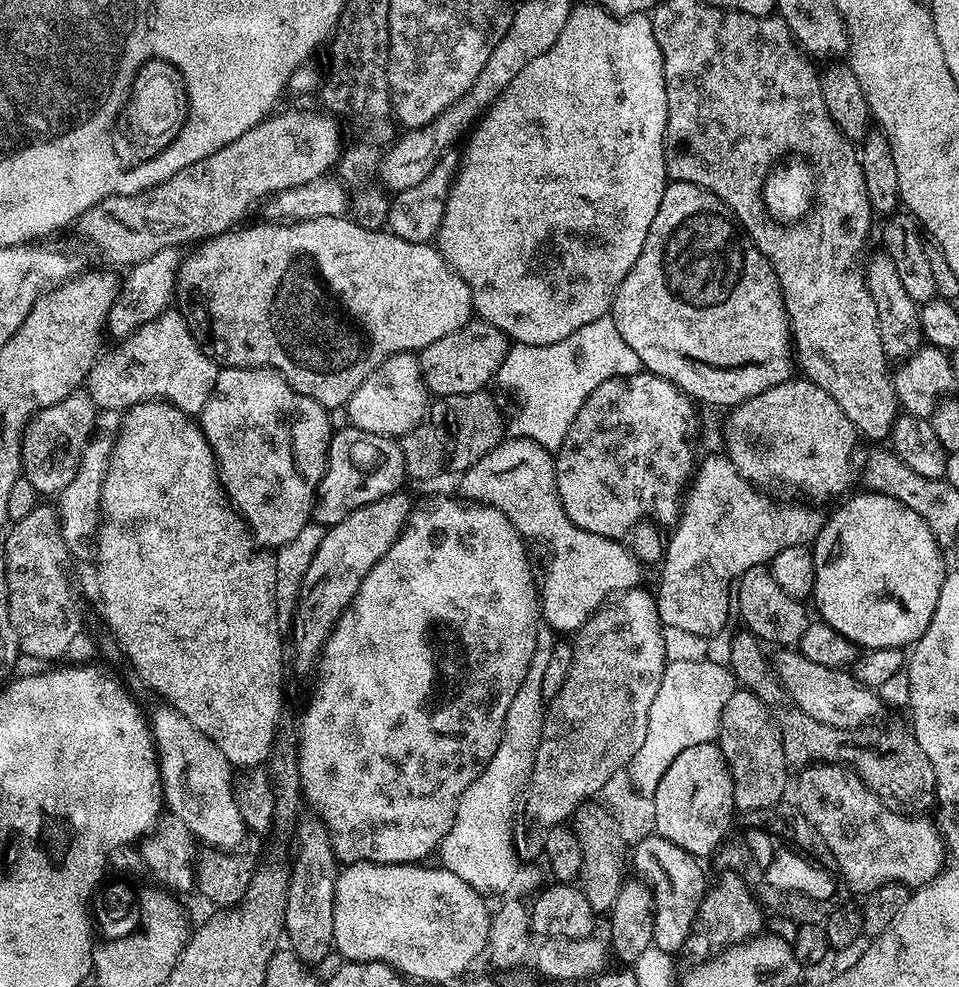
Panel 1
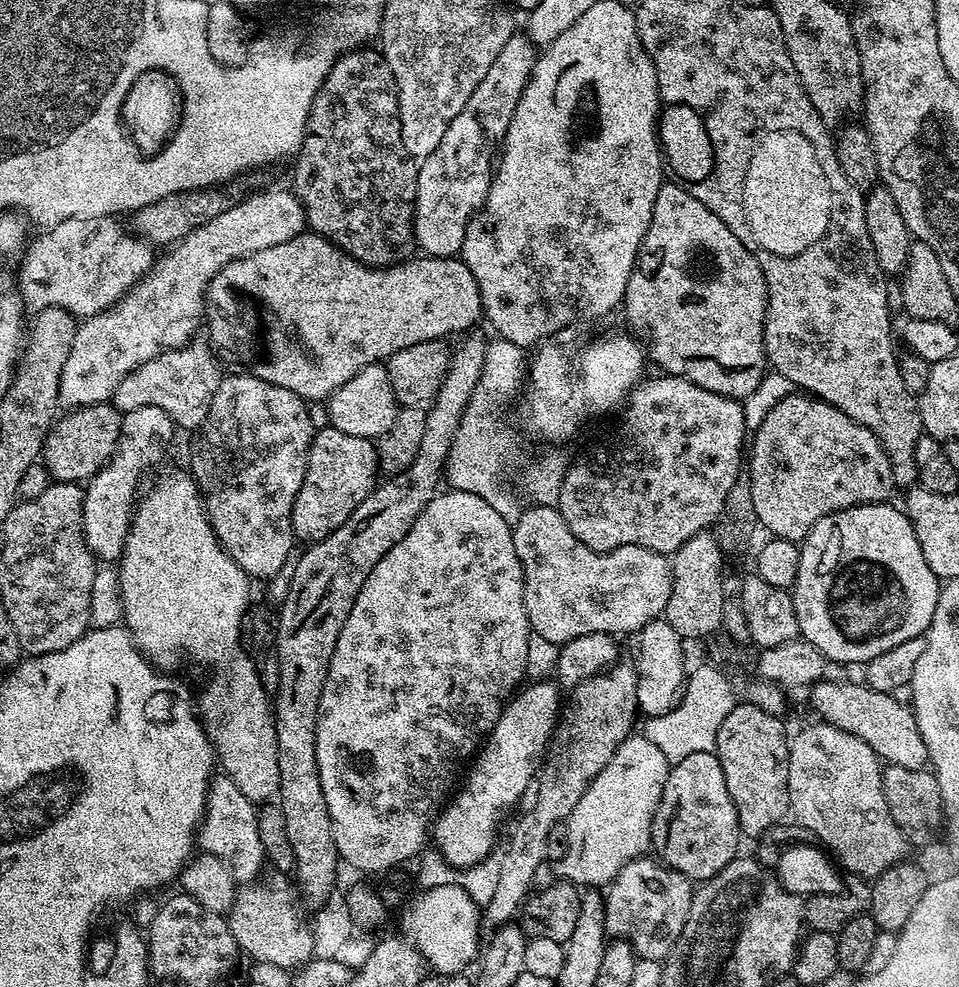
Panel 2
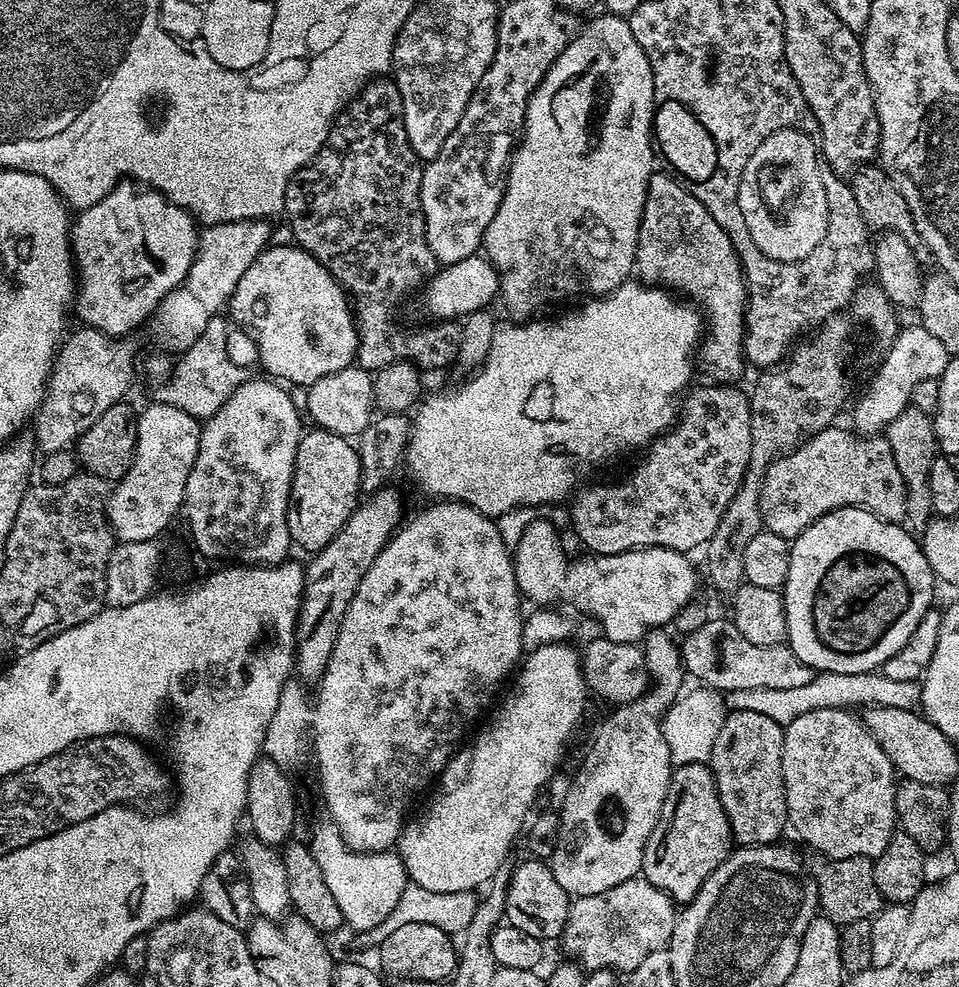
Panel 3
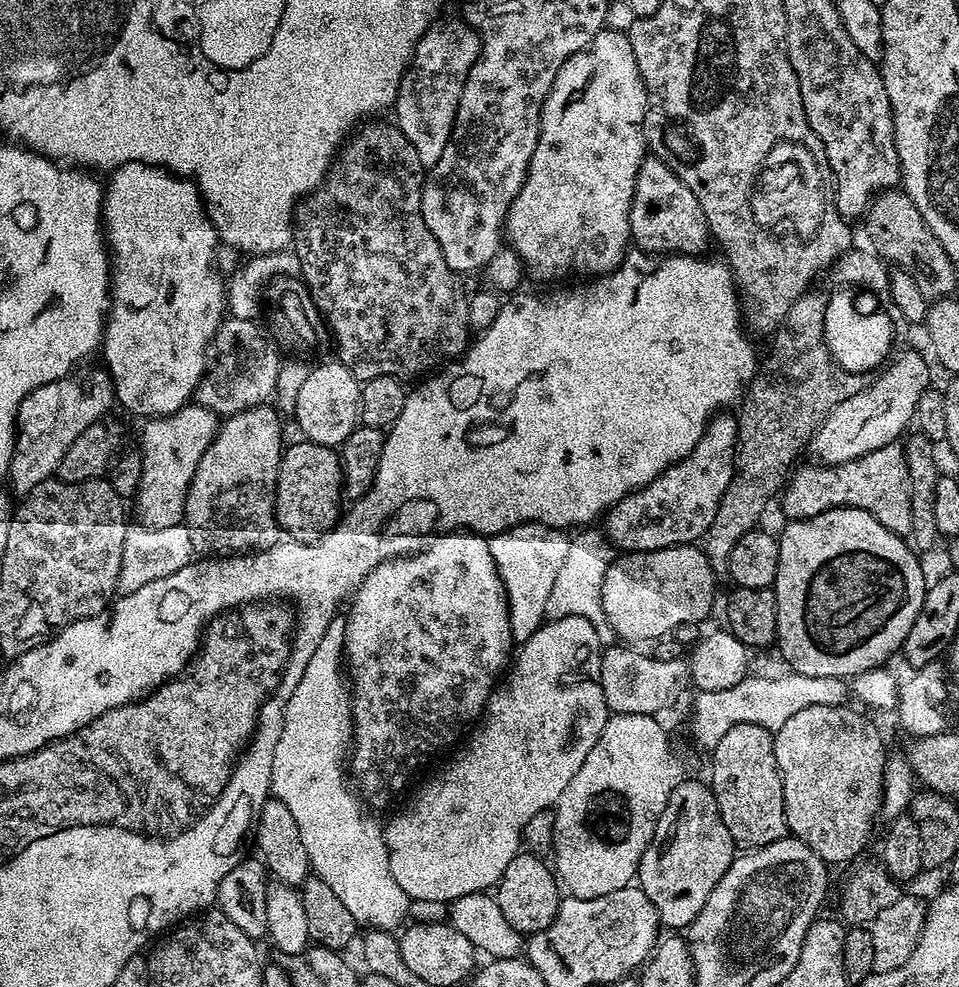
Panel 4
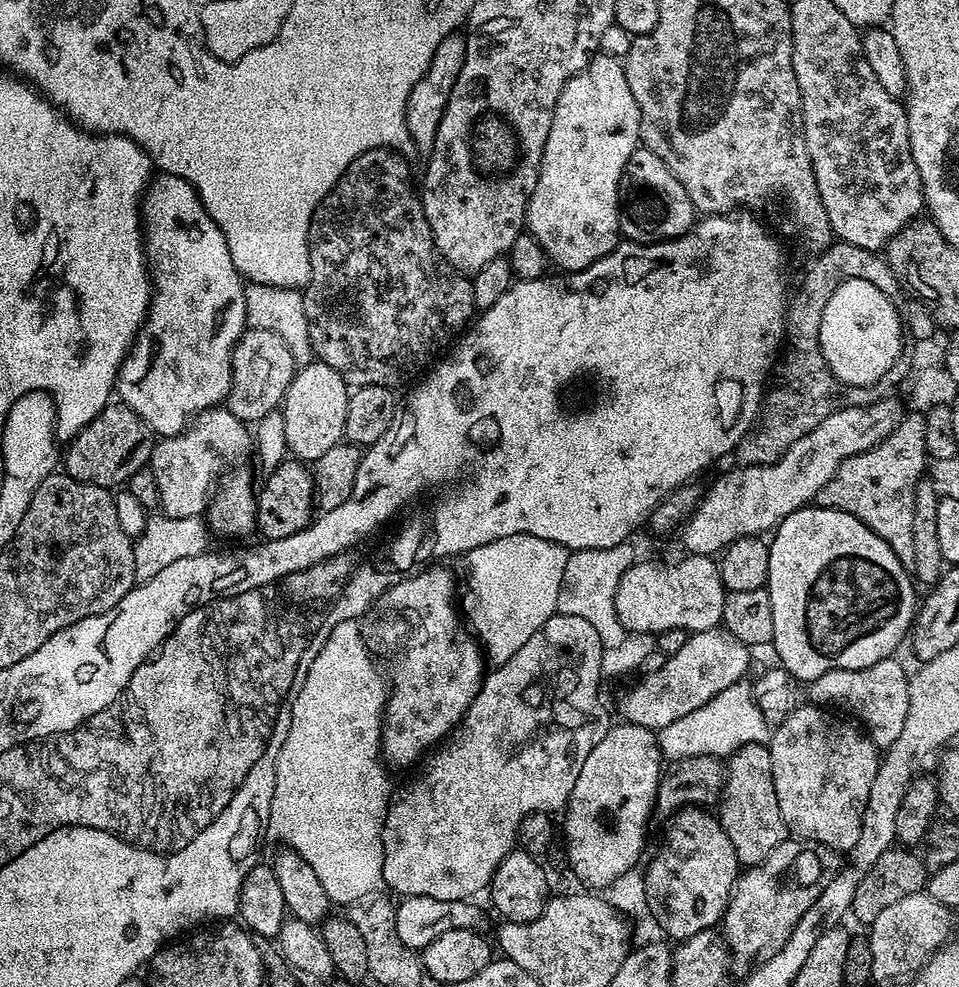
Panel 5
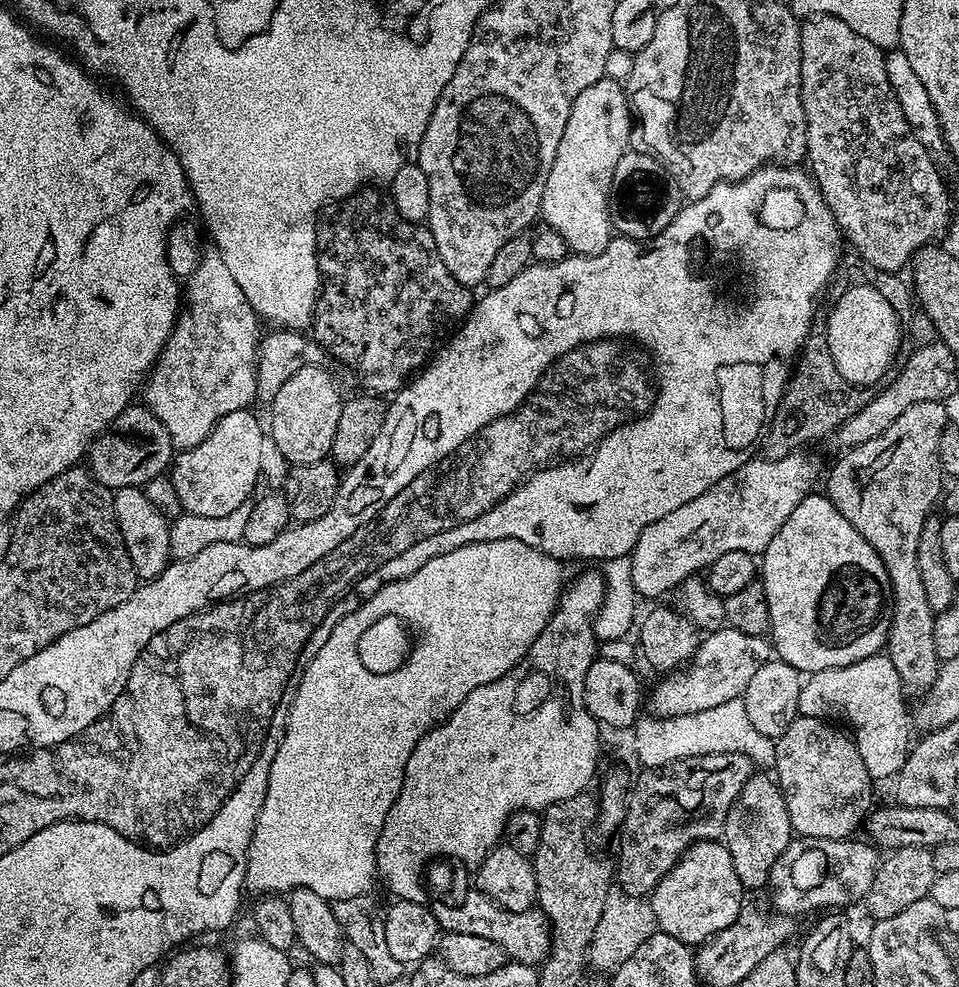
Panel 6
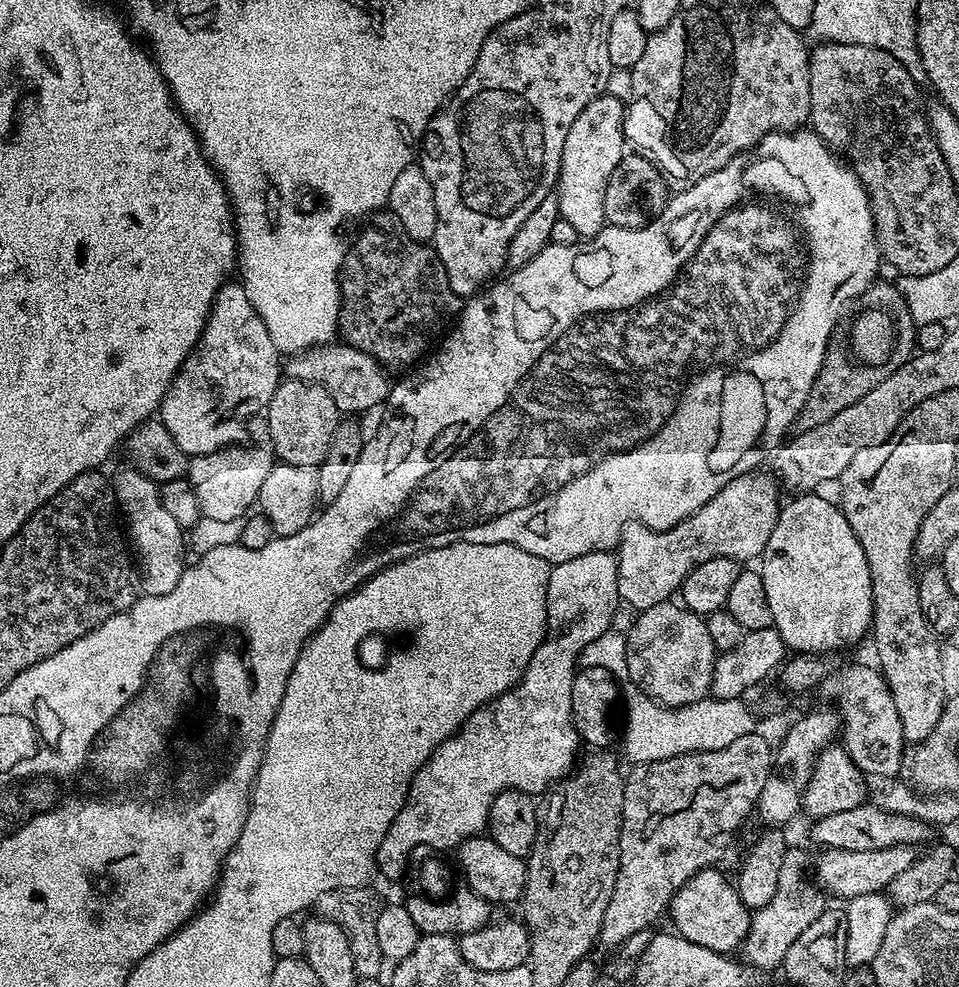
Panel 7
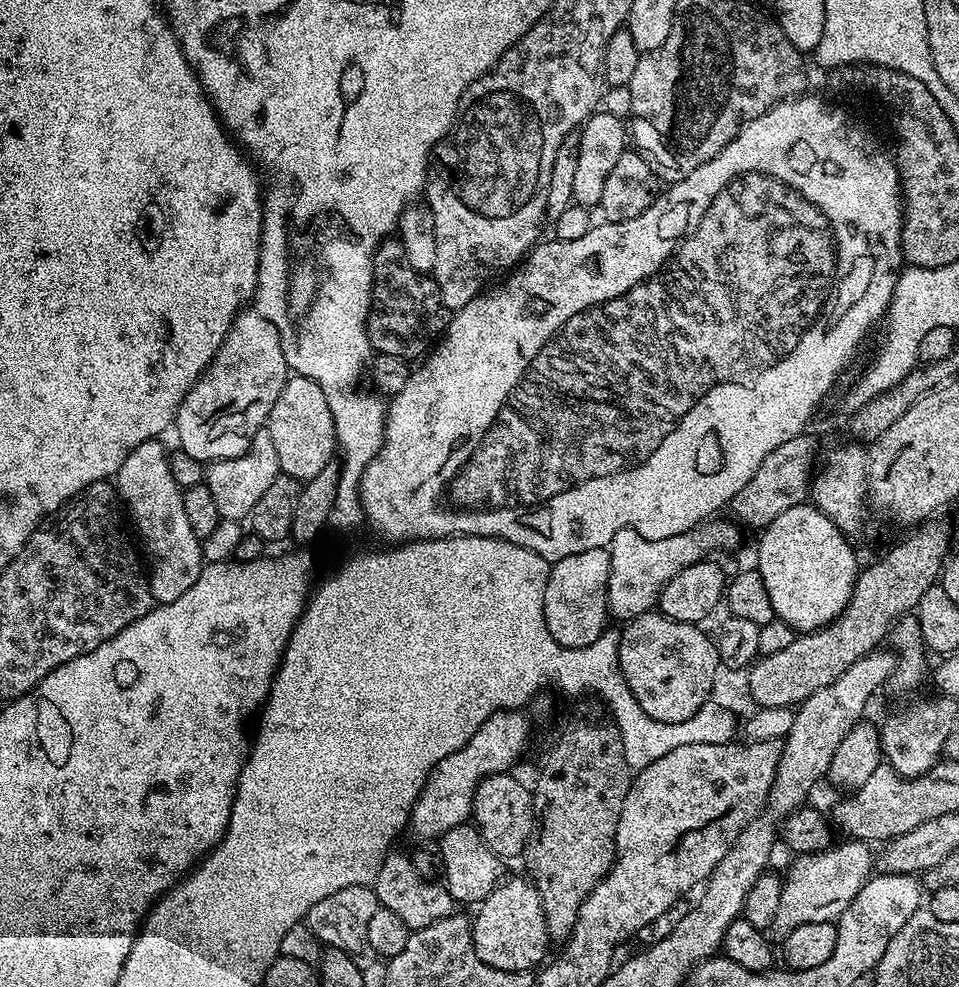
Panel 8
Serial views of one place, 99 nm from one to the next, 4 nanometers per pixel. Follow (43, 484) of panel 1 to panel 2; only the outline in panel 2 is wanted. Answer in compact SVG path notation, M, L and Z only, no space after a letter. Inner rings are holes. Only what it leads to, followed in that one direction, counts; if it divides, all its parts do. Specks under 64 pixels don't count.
M111 402L87 404L85 408L65 411L49 428L48 437L44 439L42 463L48 468L49 477L66 484L91 480L112 461L112 455L120 444L123 421L120 409Z

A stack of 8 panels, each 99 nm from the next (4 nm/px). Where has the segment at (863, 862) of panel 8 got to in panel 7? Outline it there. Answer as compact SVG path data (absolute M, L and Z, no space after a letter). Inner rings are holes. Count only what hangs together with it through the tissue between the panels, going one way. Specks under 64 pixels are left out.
M789 847L782 858L782 874L778 878L778 890L774 898L765 908L757 908L752 912L752 929L746 934L742 945L743 963L753 969L776 968L783 965L786 950L798 942L798 934L814 922L826 910L826 896L823 891L810 879L804 871L810 868L810 856L800 848Z

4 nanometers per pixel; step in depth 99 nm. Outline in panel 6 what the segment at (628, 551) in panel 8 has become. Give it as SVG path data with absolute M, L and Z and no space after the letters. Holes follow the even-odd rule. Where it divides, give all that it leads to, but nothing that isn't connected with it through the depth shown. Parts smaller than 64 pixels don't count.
M797 450L777 460L748 460L714 482L706 494L698 494L694 502L686 502L686 506L678 506L666 518L646 526L630 553L637 597L660 596L671 588L679 589L685 580L699 573L699 568L707 569L730 550L764 553L770 538L782 530L782 522L794 514L794 506L813 491L816 464L805 452Z

